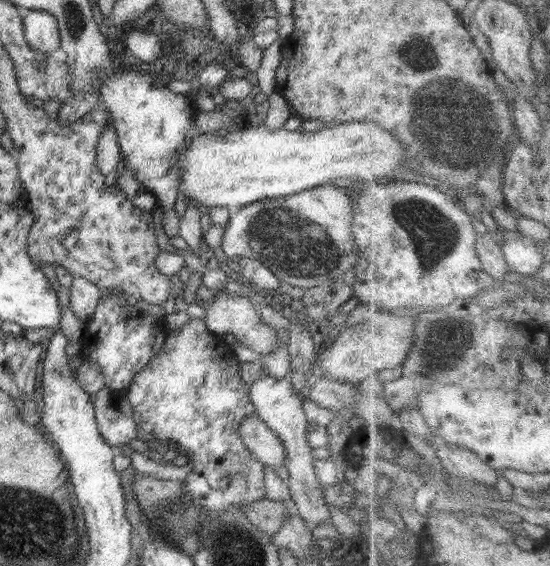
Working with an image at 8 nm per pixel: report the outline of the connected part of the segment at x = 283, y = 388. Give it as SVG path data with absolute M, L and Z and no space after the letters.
M262 375L261 379L255 380L250 387L250 402L255 406L254 413L275 432L283 443L286 457L286 472L290 475L285 481L291 493L291 499L296 504L298 516L302 518L311 528L320 523L330 522L331 515L329 506L323 496L323 489L316 479L316 471L312 462L315 457L312 455L312 446L307 440L308 421L306 412L302 410L303 399L298 390L294 390L289 377L272 378Z

